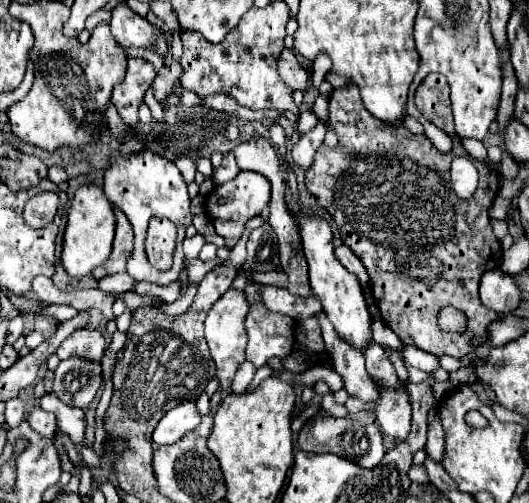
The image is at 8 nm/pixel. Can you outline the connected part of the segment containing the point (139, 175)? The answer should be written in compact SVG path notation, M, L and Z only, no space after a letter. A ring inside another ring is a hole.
M149 149L127 153L127 155L113 151L109 157L109 165L105 169L103 191L105 191L107 199L127 215L127 219L131 221L133 231L135 231L135 249L133 249L131 259L127 261L127 273L137 281L149 281L155 285L169 285L169 283L177 281L179 271L183 271L184 268L182 244L186 238L186 229L191 225L191 209L189 209L191 197L187 193L187 183L185 183L183 175L179 173L179 169L171 161L151 153ZM151 217L167 217L169 221L173 221L177 225L175 263L173 263L173 269L169 269L169 271L155 269L145 255L145 235L147 235L147 225L149 225Z

